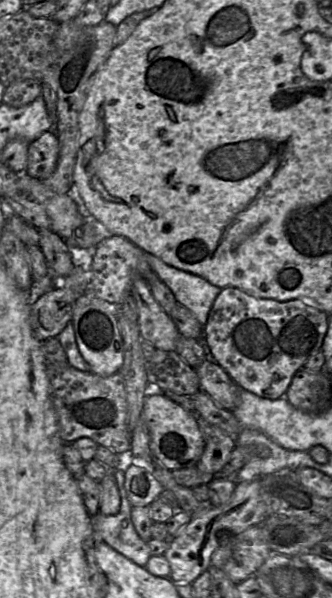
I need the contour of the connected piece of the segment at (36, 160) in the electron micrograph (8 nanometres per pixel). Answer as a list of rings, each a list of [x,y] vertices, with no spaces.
[[[54,130],[44,132],[30,142],[25,173],[44,180],[54,172],[59,157],[59,141]]]

